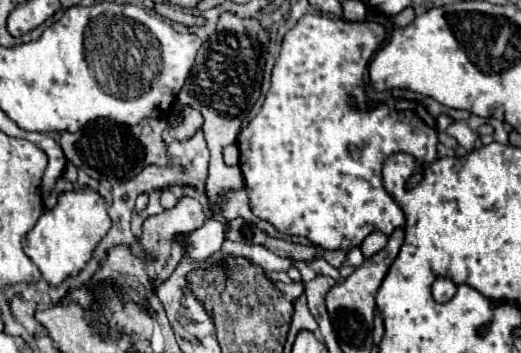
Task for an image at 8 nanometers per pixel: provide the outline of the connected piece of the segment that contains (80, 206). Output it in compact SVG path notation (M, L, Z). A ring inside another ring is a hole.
M79 187L77 191L59 195L57 207L39 217L35 227L23 239L23 251L39 267L43 279L51 287L57 287L67 277L79 275L79 271L91 261L97 243L103 239L109 227L111 219L103 197L89 187Z

